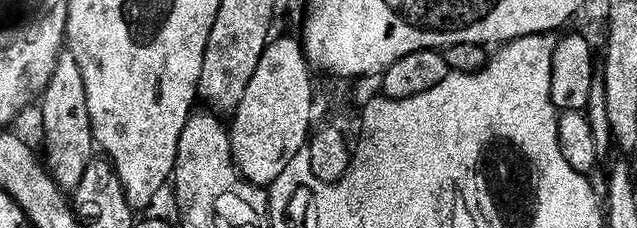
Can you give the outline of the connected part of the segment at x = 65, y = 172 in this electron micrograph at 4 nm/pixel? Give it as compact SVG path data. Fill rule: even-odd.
M65 52L58 58L57 68L41 99L44 104L42 122L48 142L48 166L56 182L55 187L65 194L75 193L83 185L89 165L102 148L96 143L90 93L86 90L81 68L72 53Z

